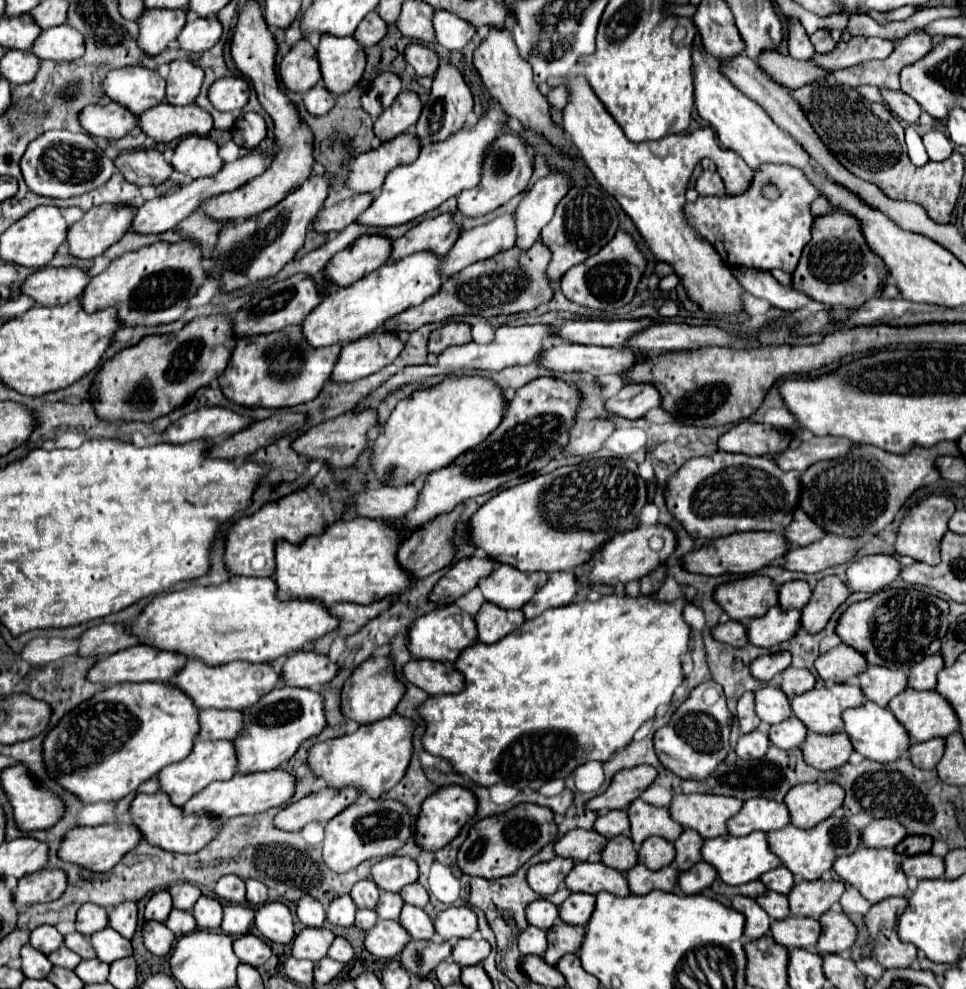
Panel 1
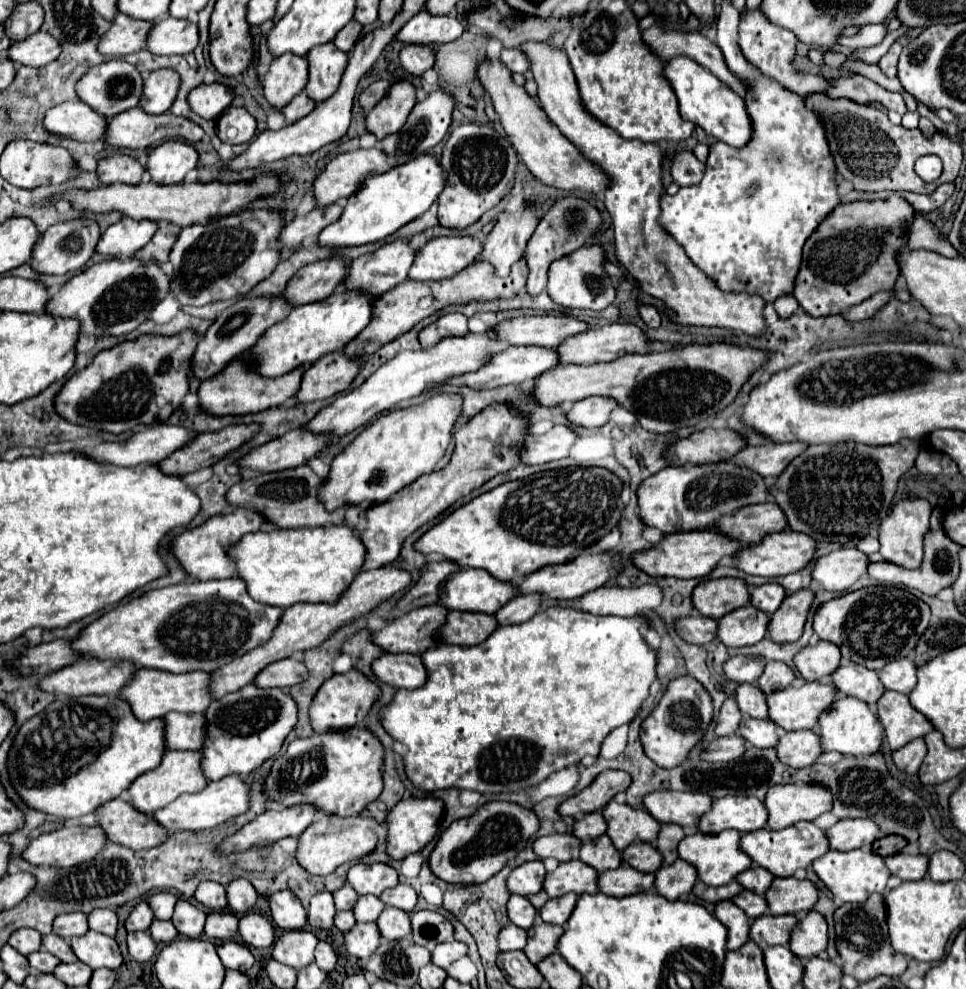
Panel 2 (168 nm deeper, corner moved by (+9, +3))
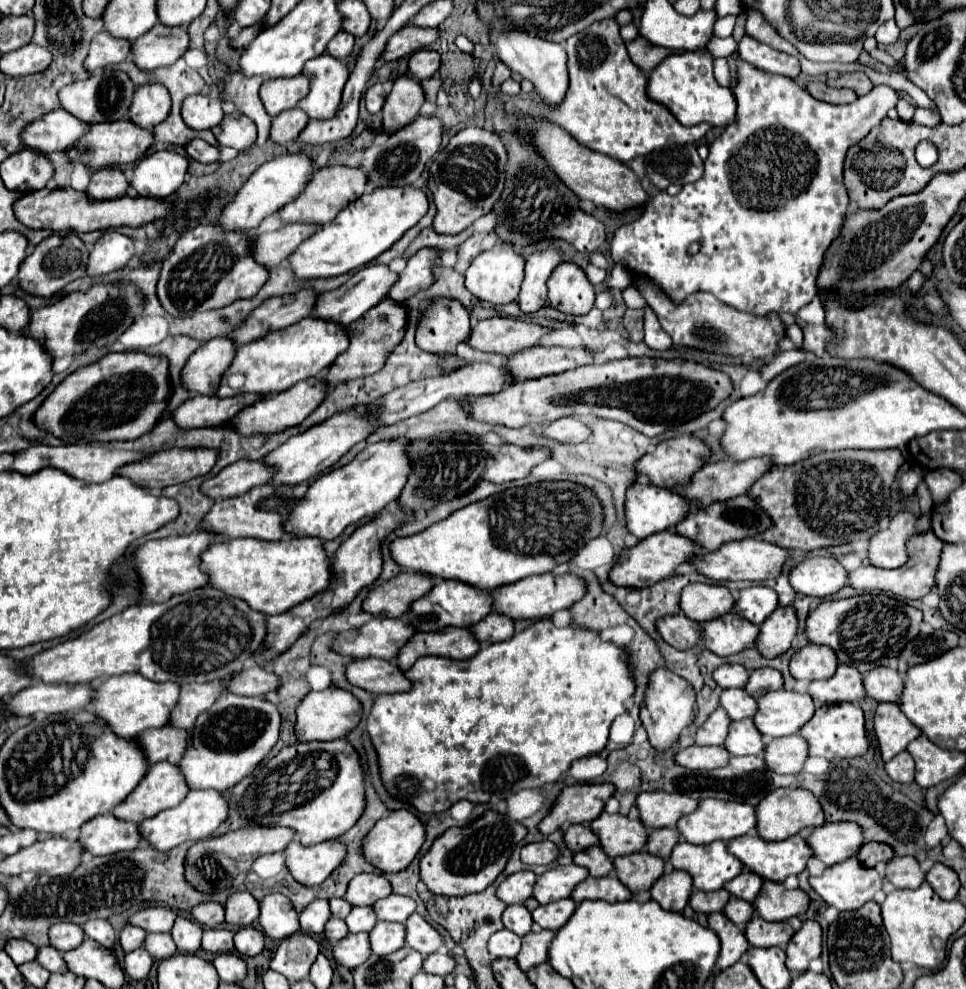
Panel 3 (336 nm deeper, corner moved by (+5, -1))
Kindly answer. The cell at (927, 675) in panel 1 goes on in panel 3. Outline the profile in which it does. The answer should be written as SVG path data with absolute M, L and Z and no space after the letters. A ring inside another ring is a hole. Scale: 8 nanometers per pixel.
M877 667L863 675L865 691L875 701L897 701L903 691L903 675L889 667Z

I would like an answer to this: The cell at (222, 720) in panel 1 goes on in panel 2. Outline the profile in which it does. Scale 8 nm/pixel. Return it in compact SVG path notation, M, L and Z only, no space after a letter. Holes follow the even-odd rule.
M165 715L165 751L189 749L197 751L205 739L205 717L193 715Z

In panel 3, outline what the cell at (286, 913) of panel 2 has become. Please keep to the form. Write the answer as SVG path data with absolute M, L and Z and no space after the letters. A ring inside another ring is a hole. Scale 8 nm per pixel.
M271 893L259 901L259 907L259 923L267 937L285 939L299 931L299 913L295 911L293 903L289 903L289 897Z

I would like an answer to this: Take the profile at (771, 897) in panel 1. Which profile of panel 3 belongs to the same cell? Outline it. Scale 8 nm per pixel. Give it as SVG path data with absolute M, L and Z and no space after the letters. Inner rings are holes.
M729 899L729 903L725 905L723 913L739 927L739 929L745 929L745 923L749 923L749 919L755 915L753 911L753 903L749 901L743 901L743 899Z

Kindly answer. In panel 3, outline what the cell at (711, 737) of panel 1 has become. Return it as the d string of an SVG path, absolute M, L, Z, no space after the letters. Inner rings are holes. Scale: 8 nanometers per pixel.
M661 667L657 669L651 679L649 679L649 689L641 707L641 721L643 727L649 735L649 743L655 751L663 753L671 749L673 745L679 743L683 729L693 725L693 715L695 715L695 691L685 683L683 677L671 673L669 669Z

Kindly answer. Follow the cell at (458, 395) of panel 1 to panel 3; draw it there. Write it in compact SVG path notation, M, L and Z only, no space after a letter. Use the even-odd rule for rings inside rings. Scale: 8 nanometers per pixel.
M383 439L367 445L351 463L325 473L309 487L305 497L289 515L285 531L289 531L293 537L311 535L327 541L339 537L347 525L379 513L391 501L397 501L397 495L401 495L409 471L413 471L409 449L411 441L399 439Z

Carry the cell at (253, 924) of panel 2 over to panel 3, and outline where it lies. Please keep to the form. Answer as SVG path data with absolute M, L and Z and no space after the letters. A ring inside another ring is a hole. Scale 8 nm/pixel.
M241 927L235 931L235 949L241 955L259 955L265 949L265 937L255 927Z

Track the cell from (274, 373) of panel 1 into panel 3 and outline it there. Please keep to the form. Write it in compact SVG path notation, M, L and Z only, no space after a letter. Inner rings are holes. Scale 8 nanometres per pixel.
M195 395L173 411L173 419L181 429L215 427L233 419L245 405L261 401L261 395L237 395L237 399L217 399L217 395Z

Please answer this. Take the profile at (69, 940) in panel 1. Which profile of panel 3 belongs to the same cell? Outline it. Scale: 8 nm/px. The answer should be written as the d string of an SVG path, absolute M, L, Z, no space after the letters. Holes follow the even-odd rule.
M51 945L39 949L39 953L37 953L37 961L39 961L45 969L49 969L49 971L59 971L59 973L65 973L65 971L67 971L63 953L57 951L57 949L51 947Z

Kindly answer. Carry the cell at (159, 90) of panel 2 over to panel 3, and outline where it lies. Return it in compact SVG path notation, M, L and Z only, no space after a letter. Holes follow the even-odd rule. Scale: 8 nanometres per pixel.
M149 83L137 87L133 97L133 105L129 109L129 117L133 123L141 127L155 127L167 119L171 111L171 97L161 83Z

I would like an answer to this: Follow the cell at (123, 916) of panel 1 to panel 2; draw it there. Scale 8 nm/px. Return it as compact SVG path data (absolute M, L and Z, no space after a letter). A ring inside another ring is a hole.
M97 909L89 913L89 929L113 937L117 931L117 915L113 909Z

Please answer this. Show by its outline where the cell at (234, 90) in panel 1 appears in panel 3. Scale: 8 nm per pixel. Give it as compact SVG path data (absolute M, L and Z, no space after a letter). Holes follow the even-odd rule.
M191 95L185 99L181 117L191 129L213 129L223 119L219 95Z

